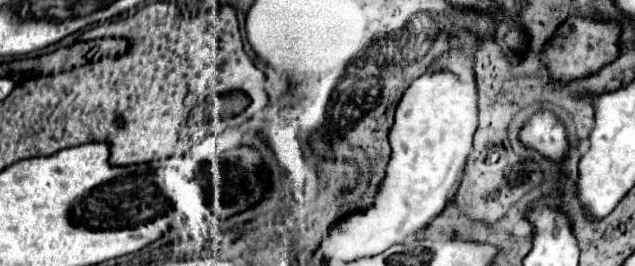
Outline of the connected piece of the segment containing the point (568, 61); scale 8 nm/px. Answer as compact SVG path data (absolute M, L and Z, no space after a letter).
M570 17L566 19L550 43L544 49L544 61L548 71L562 81L572 81L578 77L584 77L588 73L598 71L606 63L610 63L618 53L618 25L606 23L606 21L594 21L594 19L582 19L582 17Z

